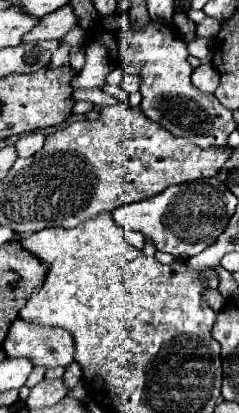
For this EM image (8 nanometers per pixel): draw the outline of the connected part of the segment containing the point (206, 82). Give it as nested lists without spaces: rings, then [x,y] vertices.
[[[204,63],[204,65],[196,67],[192,73],[192,83],[196,87],[200,87],[202,91],[214,93],[218,87],[218,81],[220,81],[220,73],[216,73],[216,67],[212,63]]]

